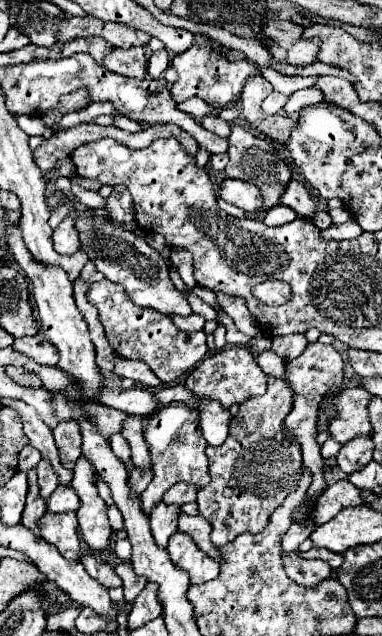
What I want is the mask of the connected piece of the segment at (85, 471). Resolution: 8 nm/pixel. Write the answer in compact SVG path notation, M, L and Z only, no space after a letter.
M78 460L74 466L74 478L72 488L76 490L82 506L78 508L78 528L84 544L90 548L90 552L104 552L112 540L112 528L108 524L106 516L106 504L98 496L98 490L94 486L94 466L88 460Z

